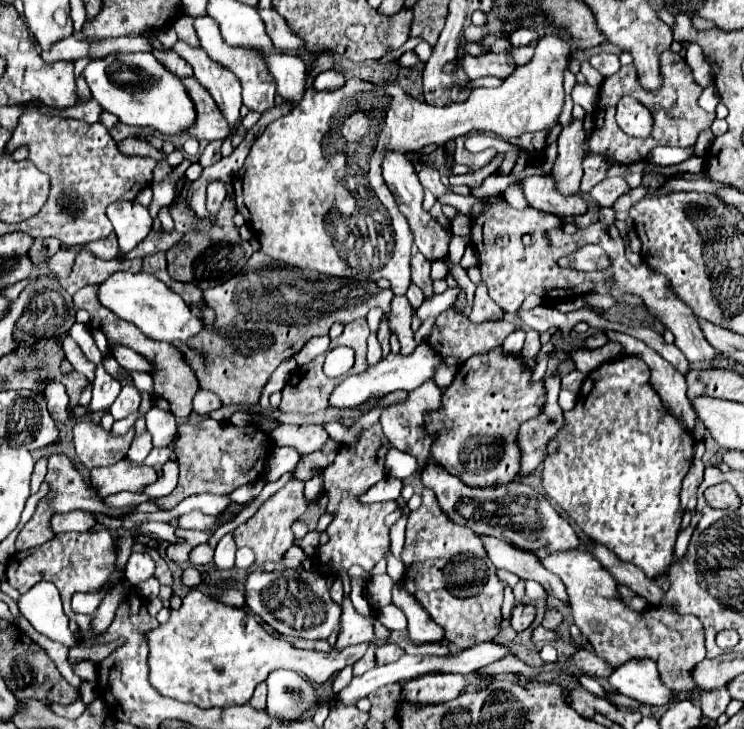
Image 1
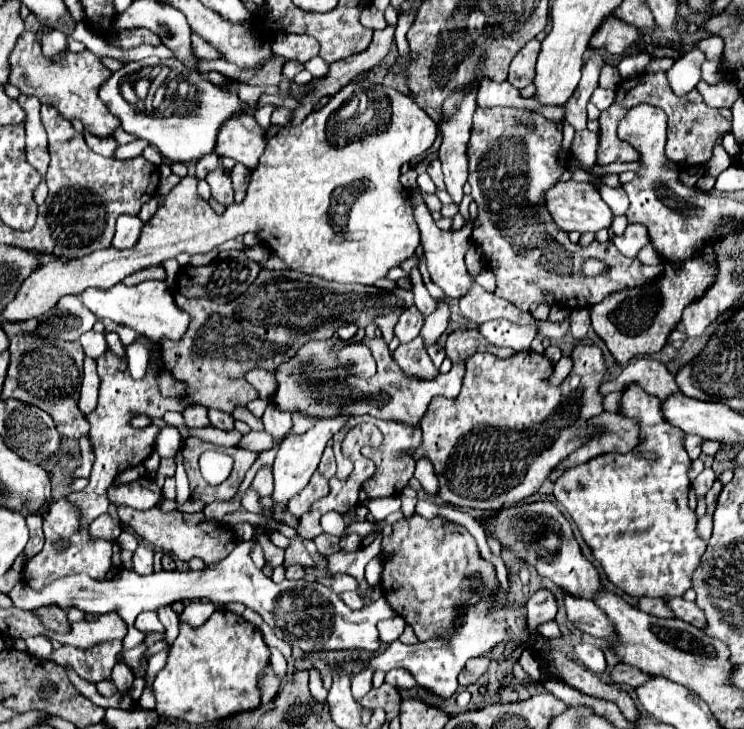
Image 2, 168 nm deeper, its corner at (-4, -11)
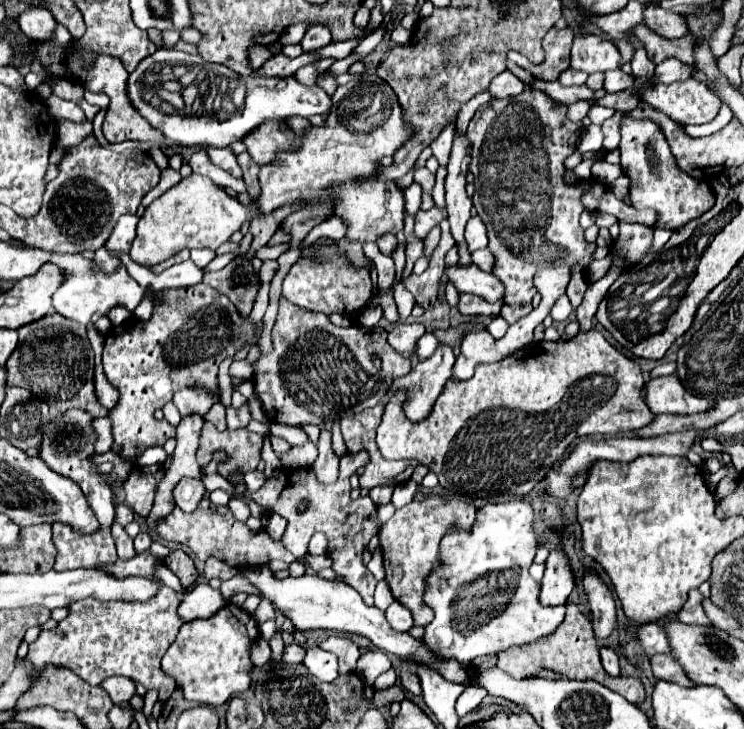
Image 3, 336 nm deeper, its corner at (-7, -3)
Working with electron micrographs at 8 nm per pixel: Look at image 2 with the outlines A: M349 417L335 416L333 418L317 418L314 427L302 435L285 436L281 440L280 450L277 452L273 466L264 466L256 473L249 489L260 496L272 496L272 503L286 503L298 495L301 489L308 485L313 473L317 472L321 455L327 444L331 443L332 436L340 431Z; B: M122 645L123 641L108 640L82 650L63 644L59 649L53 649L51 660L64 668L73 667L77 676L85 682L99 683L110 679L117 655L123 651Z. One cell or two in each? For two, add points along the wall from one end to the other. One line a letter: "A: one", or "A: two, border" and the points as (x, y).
A: two, border (271, 466), (272, 480), (271, 494)
B: one

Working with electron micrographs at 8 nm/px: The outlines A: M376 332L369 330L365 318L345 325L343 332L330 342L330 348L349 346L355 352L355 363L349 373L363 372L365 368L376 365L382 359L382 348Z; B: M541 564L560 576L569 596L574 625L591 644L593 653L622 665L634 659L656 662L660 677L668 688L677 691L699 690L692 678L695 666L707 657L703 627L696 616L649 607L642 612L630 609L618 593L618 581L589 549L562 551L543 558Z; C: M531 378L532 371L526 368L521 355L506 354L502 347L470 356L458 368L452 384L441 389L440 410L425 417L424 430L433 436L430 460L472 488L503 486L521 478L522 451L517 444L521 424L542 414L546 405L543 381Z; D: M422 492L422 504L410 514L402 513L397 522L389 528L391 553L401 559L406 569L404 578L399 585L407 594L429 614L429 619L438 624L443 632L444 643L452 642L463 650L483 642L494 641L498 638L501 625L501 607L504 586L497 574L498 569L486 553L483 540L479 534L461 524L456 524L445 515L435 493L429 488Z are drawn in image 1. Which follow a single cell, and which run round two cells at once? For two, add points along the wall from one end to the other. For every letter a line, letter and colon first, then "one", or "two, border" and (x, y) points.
A: two, border (371, 332), (365, 341), (365, 360), (369, 366)
B: one
C: one
D: two, border (408, 515), (404, 537), (401, 558)

